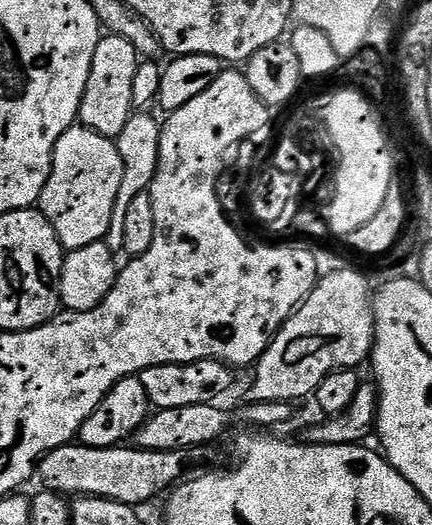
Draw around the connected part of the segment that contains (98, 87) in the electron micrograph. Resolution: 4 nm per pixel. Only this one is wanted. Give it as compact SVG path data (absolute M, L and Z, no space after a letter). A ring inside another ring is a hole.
M113 35L103 36L96 47L96 55L92 55L92 71L88 75L88 87L84 91L82 106L78 112L78 121L86 128L100 135L114 139L120 131L124 131L124 123L128 123L134 109L132 103L132 82L136 80L136 71L140 64L140 54L128 39L120 39Z

